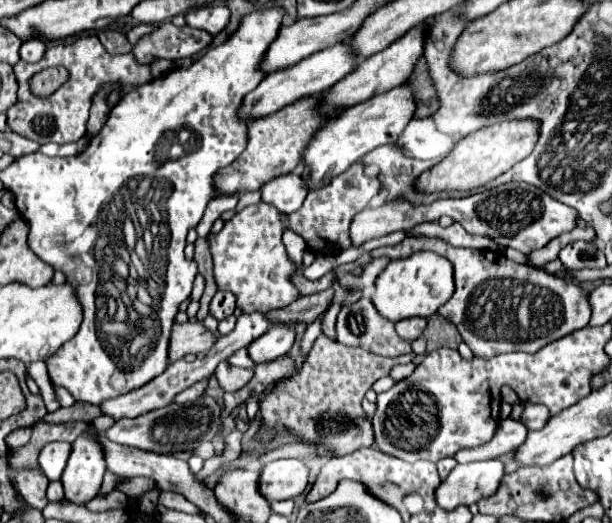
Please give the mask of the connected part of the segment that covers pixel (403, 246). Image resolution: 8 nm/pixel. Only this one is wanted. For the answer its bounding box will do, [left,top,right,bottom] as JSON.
[372,237,592,359]

